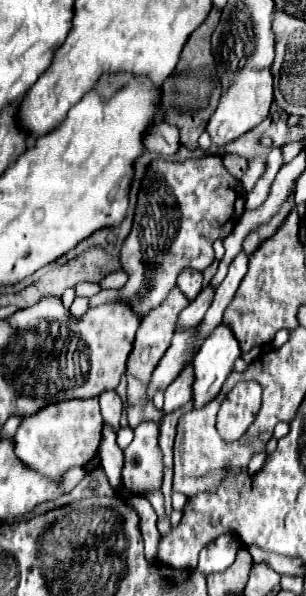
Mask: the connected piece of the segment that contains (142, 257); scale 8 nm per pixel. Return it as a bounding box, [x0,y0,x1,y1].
[88,154,246,316]

